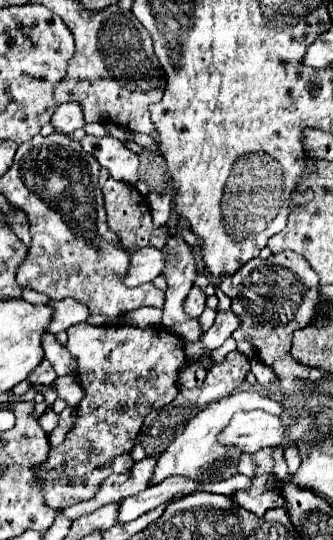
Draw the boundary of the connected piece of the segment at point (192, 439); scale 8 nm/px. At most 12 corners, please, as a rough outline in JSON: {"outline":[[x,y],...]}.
{"outline":[[255,391],[201,409],[159,455],[153,481],[237,475],[241,451],[217,443],[237,411],[283,413]]}

